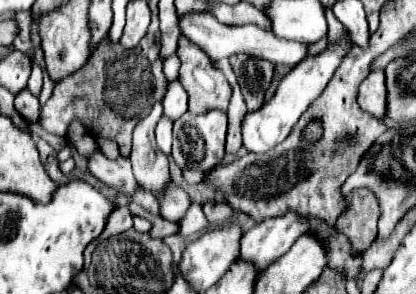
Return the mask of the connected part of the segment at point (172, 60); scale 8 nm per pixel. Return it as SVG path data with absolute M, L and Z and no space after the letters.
M175 52L163 61L163 72L168 81L174 81L178 79L178 71L180 68L180 59Z

